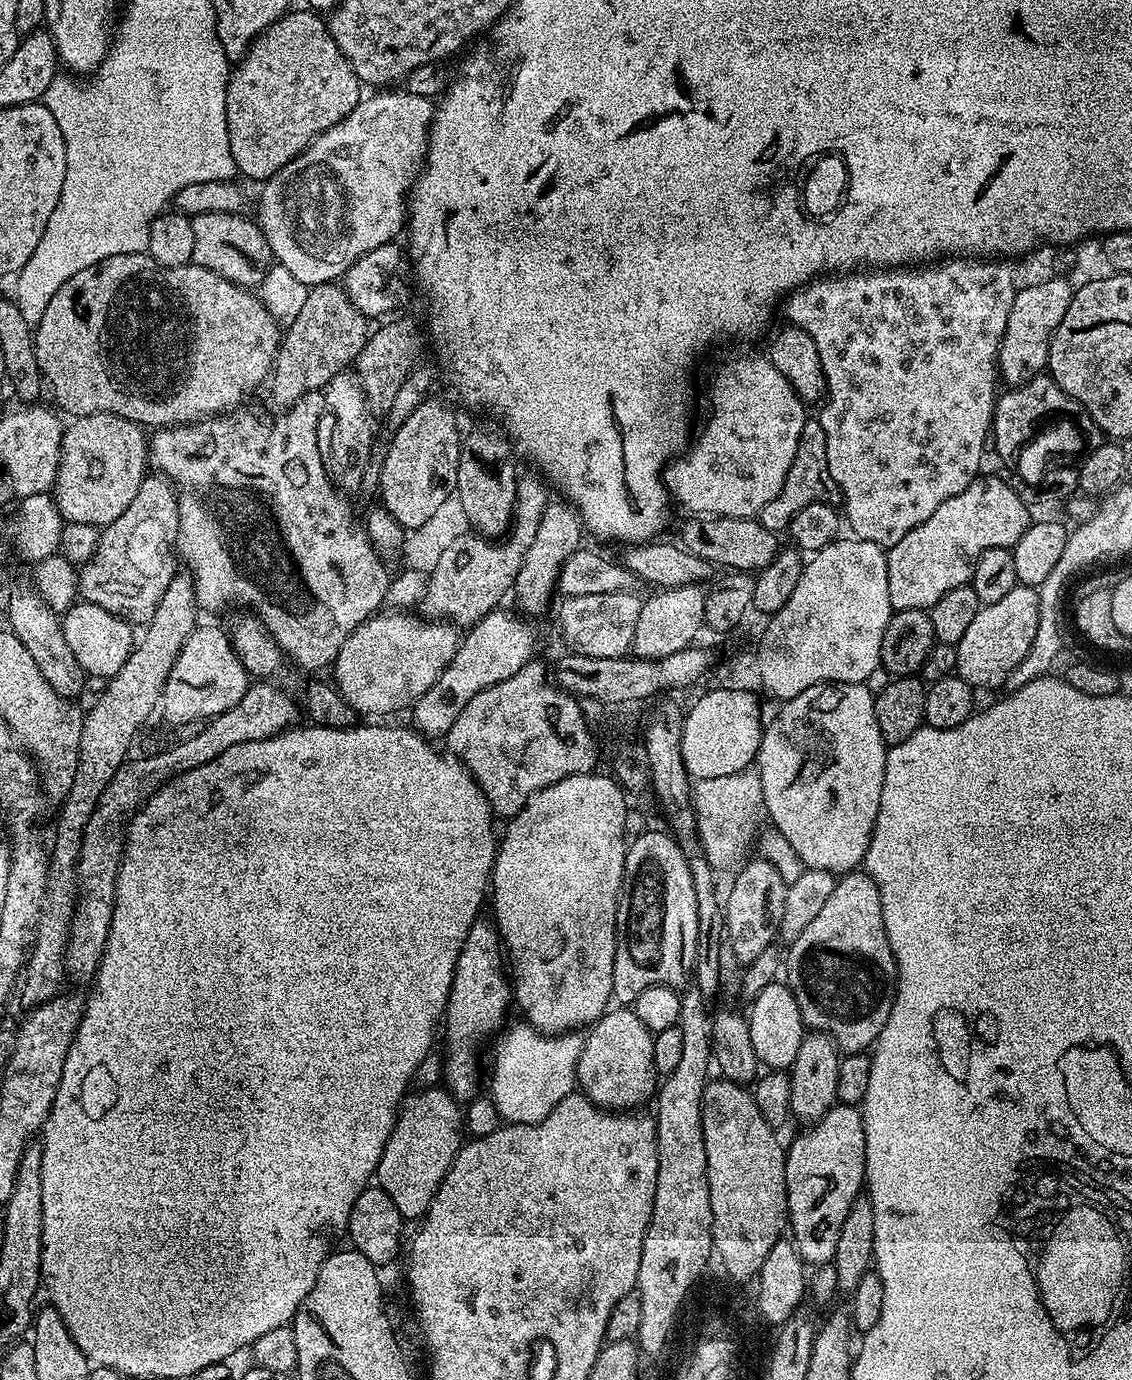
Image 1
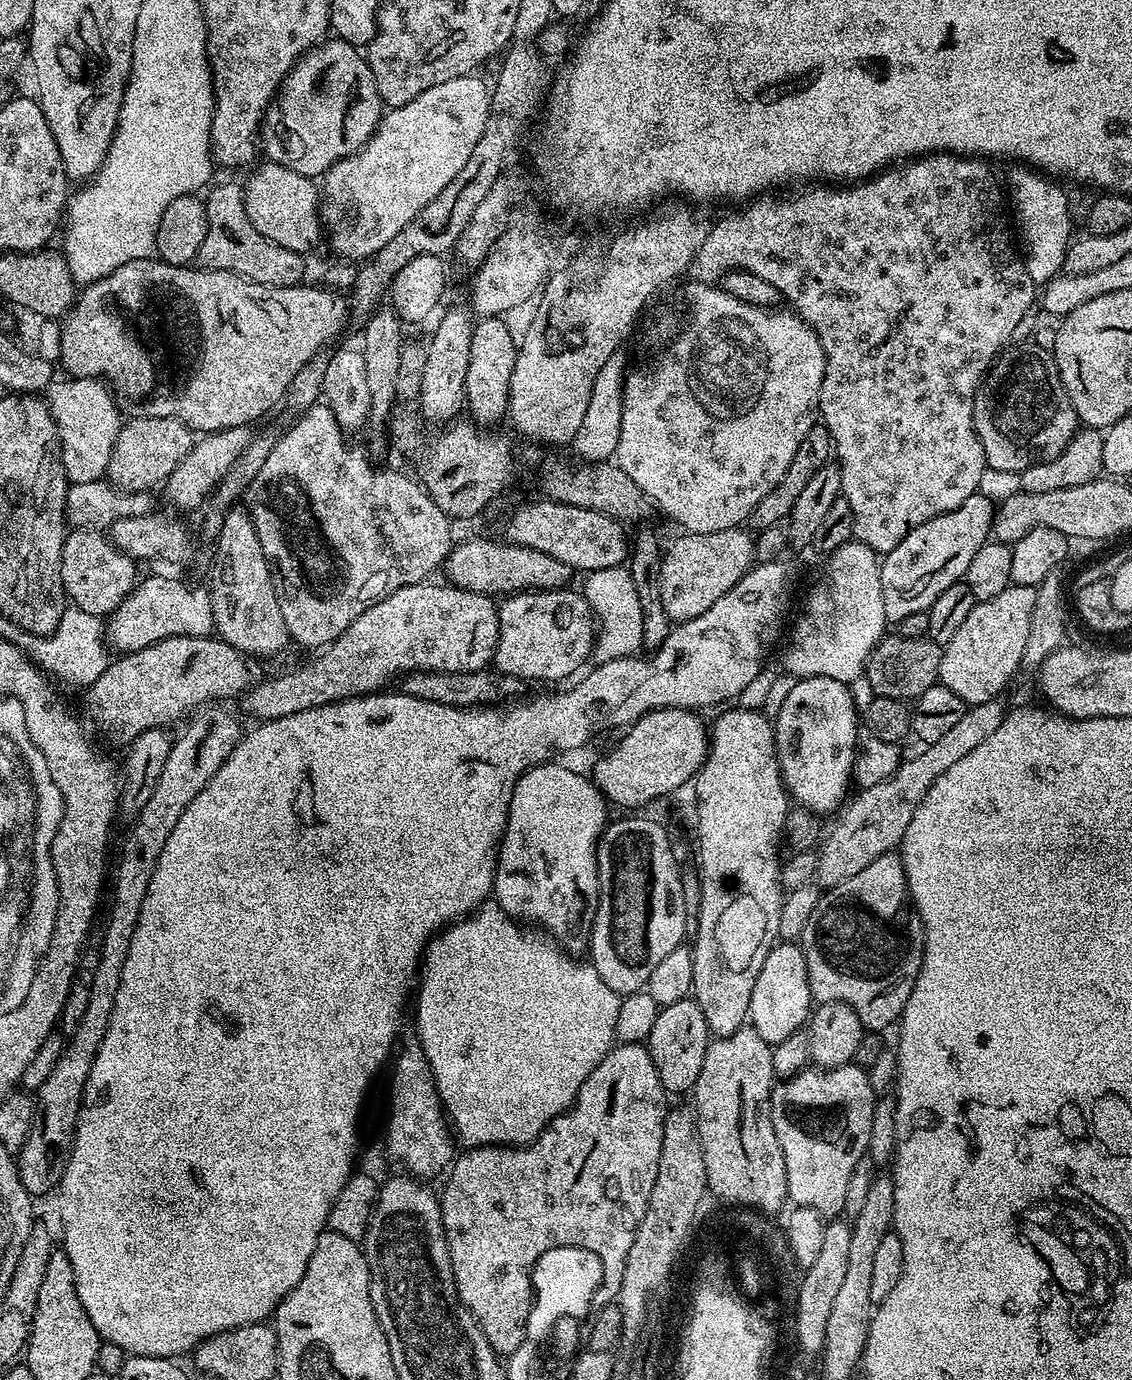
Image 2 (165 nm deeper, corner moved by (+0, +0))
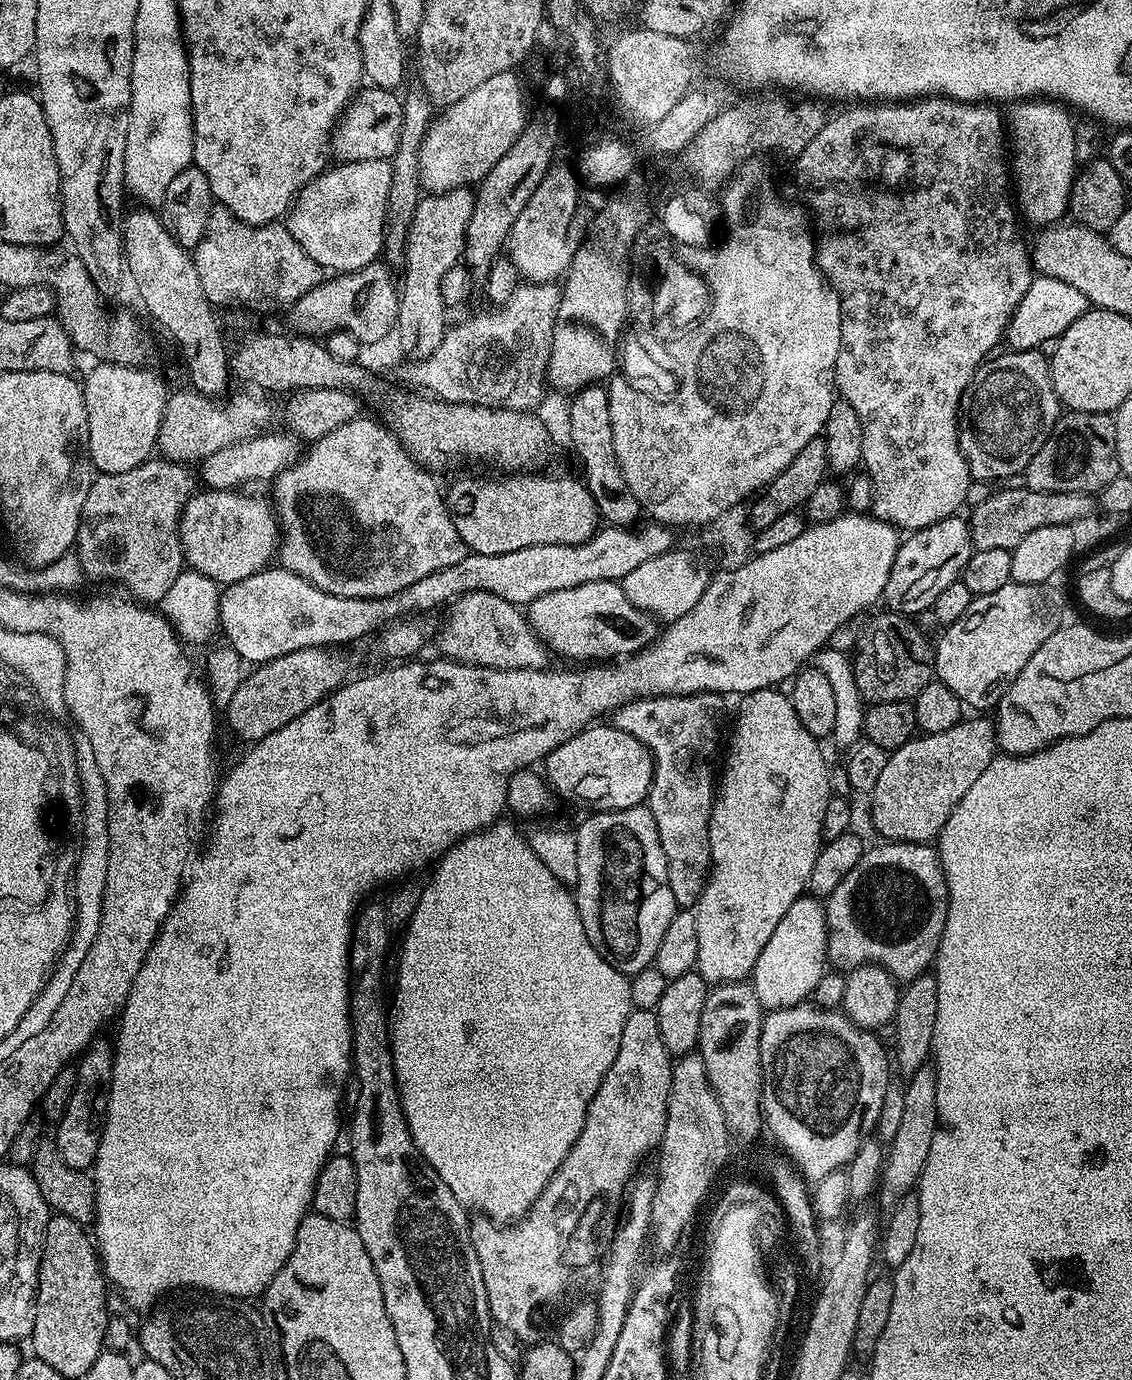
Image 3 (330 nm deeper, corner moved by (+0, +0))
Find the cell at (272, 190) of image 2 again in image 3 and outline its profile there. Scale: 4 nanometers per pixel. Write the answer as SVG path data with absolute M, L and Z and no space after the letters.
M391 159L349 160L335 166L300 191L288 209L286 226L294 242L298 242L320 268L343 274L357 272L381 259L384 231L388 229L392 162Z

